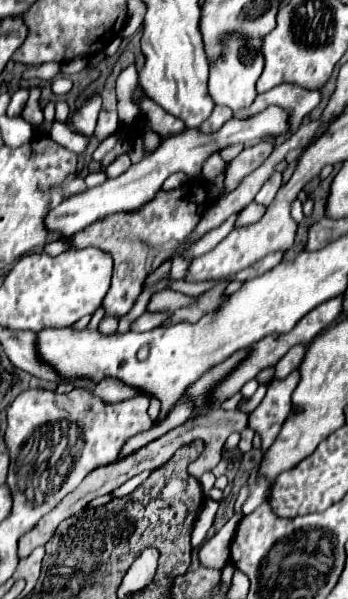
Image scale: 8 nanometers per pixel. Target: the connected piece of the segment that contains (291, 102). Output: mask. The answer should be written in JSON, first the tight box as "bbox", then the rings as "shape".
{"bbox":[237,84,321,148],"shape":[[[279,84],[273,90],[259,94],[257,100],[249,106],[237,112],[237,118],[245,116],[255,116],[257,112],[263,112],[269,106],[279,106],[285,108],[289,113],[290,132],[275,137],[275,148],[292,137],[301,126],[303,118],[309,114],[313,108],[317,108],[321,102],[321,92],[319,90],[305,90],[293,84]]]}

